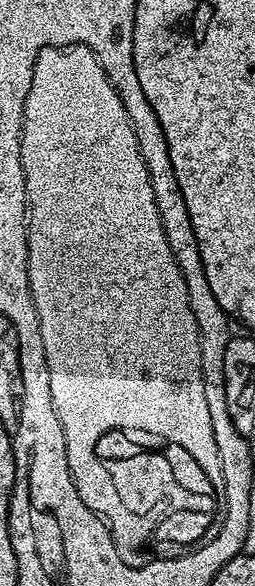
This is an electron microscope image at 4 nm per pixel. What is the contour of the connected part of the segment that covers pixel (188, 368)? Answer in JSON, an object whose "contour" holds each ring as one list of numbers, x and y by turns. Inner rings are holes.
{"contour":[[49,46,36,56,36,64,32,68,32,88,28,88,28,100,24,100,24,120,22,121,22,147,20,156,24,164,24,180,26,181,26,208,28,211,28,225,26,235,28,236,28,280,32,288,32,300,36,304,36,316,40,316,40,336,44,336,44,356,48,356,48,376,52,380,52,404,56,408,56,416,60,416,60,428,64,428,64,444,66,445,66,455,68,456,68,468,72,480,76,484,76,492,80,492,80,500,88,504,88,508,93,514,98,515,107,528,110,529,112,540,116,544,116,552,120,560,129,566,147,566,160,560,172,560,185,554,190,554,194,550,199,550,201,546,207,546,216,536,222,527,222,521,226,515,226,501,224,500,224,472,220,472,220,452,216,452,216,435,212,433,212,412,208,412,208,400,204,397,204,376,202,375,202,357,200,356,200,332,196,324,196,316,192,316,192,304,188,296,188,284,184,284,184,276,180,272,180,264,176,256,172,256,172,248,168,244,168,236,164,236,164,224,160,220,160,212,156,208,156,196,152,192,152,180,148,176,148,168,144,164,144,156,140,156,140,144,136,144,136,132,132,132,132,124,128,120,128,112,124,112,124,104,116,92,116,88,108,80,108,76,102,67,102,60,95,56,87,46],[102,434,122,434,132,446,130,454,126,452,128,444,124,440,124,456,114,456,114,458,94,458,92,446,94,440],[192,466,200,468,208,478,212,486,204,486,192,482,189,477,192,474]]}

